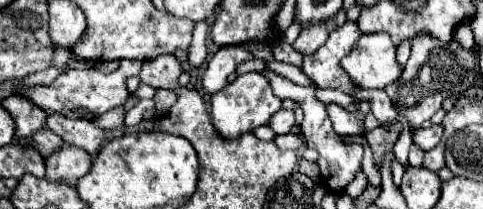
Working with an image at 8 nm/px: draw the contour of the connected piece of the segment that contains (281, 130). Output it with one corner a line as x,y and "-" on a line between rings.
287,108
277,110
277,114
271,116
269,126
271,126
271,130
273,130
275,134
285,134
285,132
289,132
289,130
295,126
293,110
287,110

